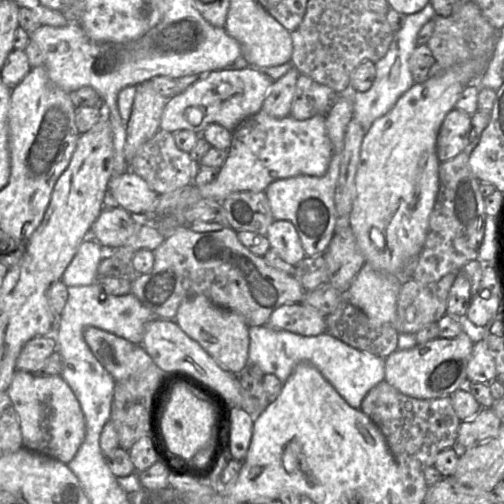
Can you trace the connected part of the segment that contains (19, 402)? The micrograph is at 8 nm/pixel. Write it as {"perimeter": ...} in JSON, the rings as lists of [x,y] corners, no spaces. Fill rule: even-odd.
{"perimeter":[[[16,370],[7,393],[18,415],[23,448],[55,458],[65,464],[69,463],[84,441],[86,423],[79,401],[61,375],[46,376]]]}

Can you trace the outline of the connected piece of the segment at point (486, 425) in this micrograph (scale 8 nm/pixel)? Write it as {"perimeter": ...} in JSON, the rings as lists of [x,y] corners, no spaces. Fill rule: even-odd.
{"perimeter":[[[491,407],[482,408],[471,419],[460,422],[456,438],[458,450],[461,451],[495,437],[502,423],[503,420],[496,416]]]}

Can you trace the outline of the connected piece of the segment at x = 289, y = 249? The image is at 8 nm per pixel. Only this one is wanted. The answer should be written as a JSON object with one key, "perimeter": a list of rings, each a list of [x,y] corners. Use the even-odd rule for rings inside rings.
{"perimeter":[[[275,220],[268,227],[265,236],[270,249],[274,249],[285,262],[296,266],[306,257],[297,230],[290,221]]]}

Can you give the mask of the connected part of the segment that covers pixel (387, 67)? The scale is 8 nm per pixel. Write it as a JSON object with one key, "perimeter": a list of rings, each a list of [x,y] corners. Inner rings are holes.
{"perimeter":[[[431,2],[421,11],[406,16],[403,27],[395,32],[386,55],[375,63],[376,77],[371,88],[366,92],[350,90],[350,99],[353,102],[353,118],[356,119],[365,133],[372,123],[386,114],[414,84],[409,67],[409,59],[417,47],[417,35],[420,29],[436,16]]]}

